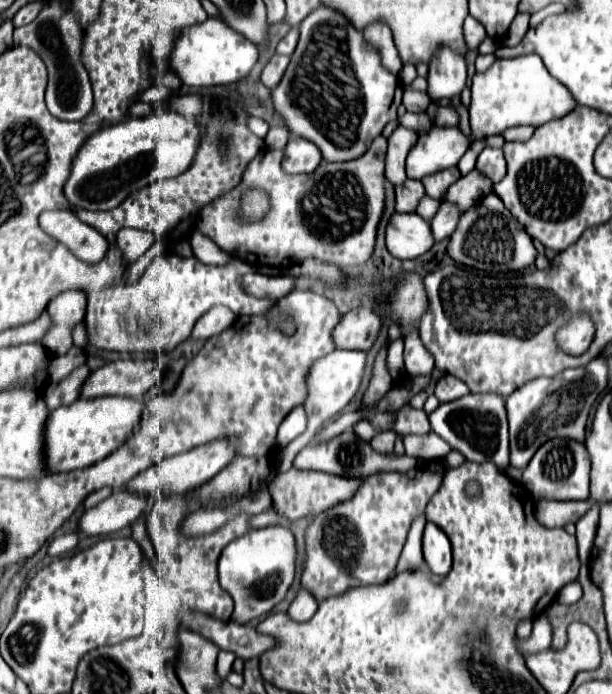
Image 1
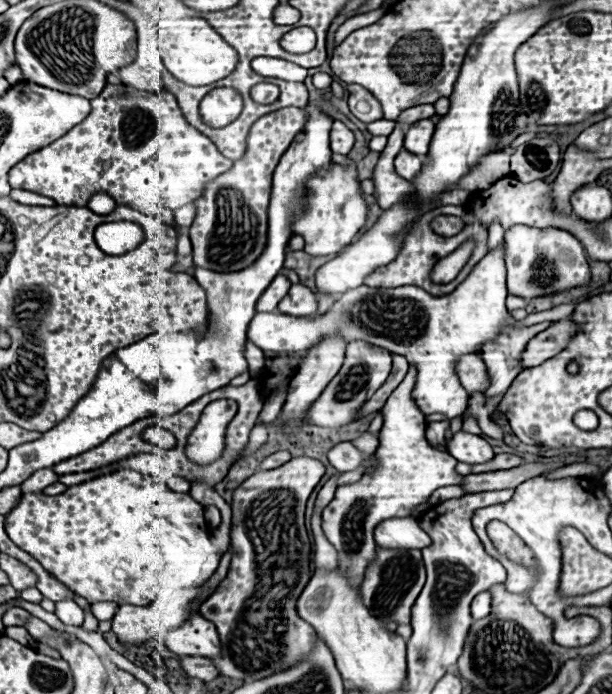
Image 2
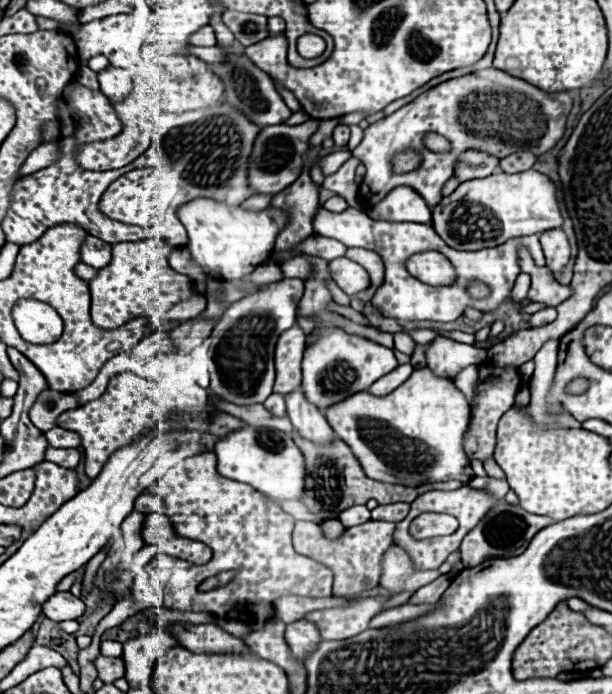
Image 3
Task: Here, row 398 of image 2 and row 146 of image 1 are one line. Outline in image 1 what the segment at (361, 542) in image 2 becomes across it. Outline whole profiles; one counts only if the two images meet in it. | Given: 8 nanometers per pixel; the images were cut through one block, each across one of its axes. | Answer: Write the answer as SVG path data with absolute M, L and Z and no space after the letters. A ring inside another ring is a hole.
M398 126L392 136L388 138L388 152L386 152L386 178L392 184L402 184L406 180L404 162L410 148L416 144L418 132Z

